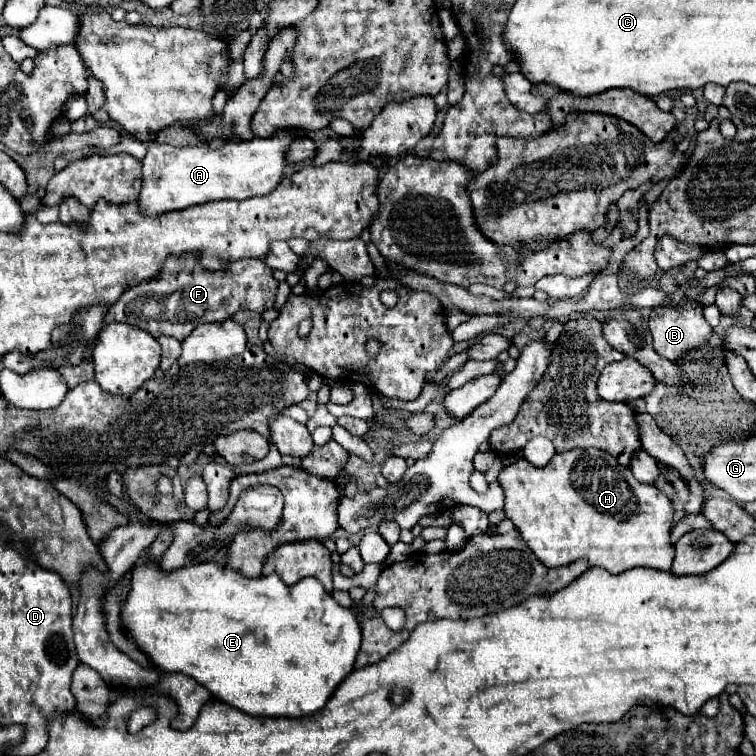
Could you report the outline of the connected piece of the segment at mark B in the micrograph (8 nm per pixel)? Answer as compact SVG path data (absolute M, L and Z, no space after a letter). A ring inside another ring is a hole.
M689 301L683 309L677 309L673 305L655 307L653 313L651 313L651 317L649 317L649 331L653 335L653 347L655 347L655 351L663 359L669 359L669 361L681 361L685 355L691 355L697 349L707 347L709 339L711 339L711 333L713 333L713 329L709 327L709 323L705 321L701 309L693 301Z

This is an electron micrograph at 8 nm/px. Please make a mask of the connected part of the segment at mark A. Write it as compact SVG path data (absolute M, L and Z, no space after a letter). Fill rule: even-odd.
M277 129L269 137L227 141L217 149L207 145L161 149L151 143L143 159L143 187L139 195L141 211L153 215L209 201L239 201L255 195L269 195L279 185L285 171L283 167L287 165L287 149L299 139L299 135L299 129Z

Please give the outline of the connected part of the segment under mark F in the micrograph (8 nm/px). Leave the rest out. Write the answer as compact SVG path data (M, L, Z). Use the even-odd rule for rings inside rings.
M189 253L187 257L171 257L171 261L175 263L167 263L163 267L163 277L159 281L151 281L147 285L137 285L135 289L127 289L127 293L123 293L123 297L107 311L103 325L127 323L147 329L151 317L145 315L145 305L149 301L163 305L171 293L177 293L175 321L173 323L161 321L159 335L167 333L183 341L193 331L193 327L201 323L223 323L239 309L253 309L261 313L265 309L271 309L275 303L279 283L273 277L273 269L269 269L263 261L237 261L235 265L231 265L231 269L223 273L207 273L205 269L199 269L199 261L195 261L195 253ZM165 325L171 325L171 329L165 331Z

